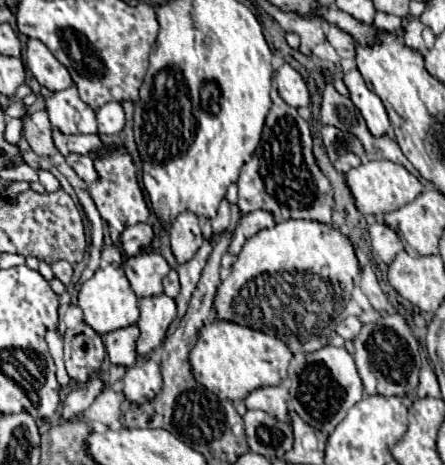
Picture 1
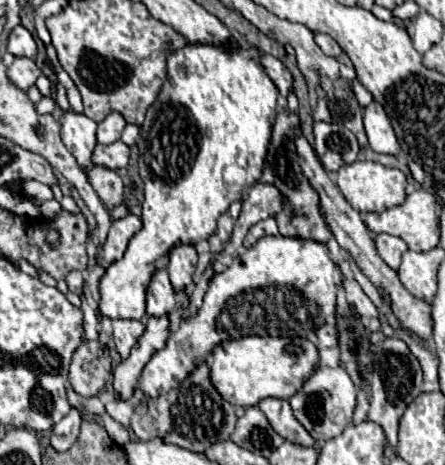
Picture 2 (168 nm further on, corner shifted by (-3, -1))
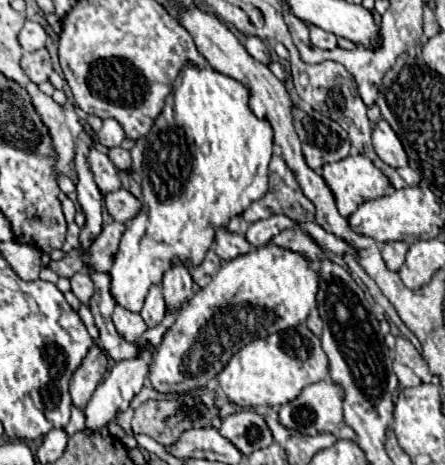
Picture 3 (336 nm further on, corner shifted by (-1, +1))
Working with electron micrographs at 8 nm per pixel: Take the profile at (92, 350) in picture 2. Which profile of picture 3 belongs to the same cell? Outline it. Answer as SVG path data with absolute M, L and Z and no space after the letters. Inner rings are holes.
M92 346L88 350L84 362L76 370L76 374L72 378L72 384L70 384L70 396L72 396L74 406L86 408L86 404L92 398L96 386L100 384L100 380L106 374L106 366L108 366L106 354L98 346Z

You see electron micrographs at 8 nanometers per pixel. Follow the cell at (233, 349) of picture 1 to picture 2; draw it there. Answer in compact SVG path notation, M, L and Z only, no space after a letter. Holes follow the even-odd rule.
M244 336L220 342L212 350L210 380L224 400L238 406L256 406L262 398L290 398L314 370L318 362L316 346L299 336Z

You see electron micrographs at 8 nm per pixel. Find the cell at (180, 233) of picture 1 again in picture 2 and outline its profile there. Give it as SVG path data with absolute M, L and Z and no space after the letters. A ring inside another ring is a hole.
M178 244L170 250L168 274L176 292L182 292L192 282L196 260L198 260L198 254L194 244Z

